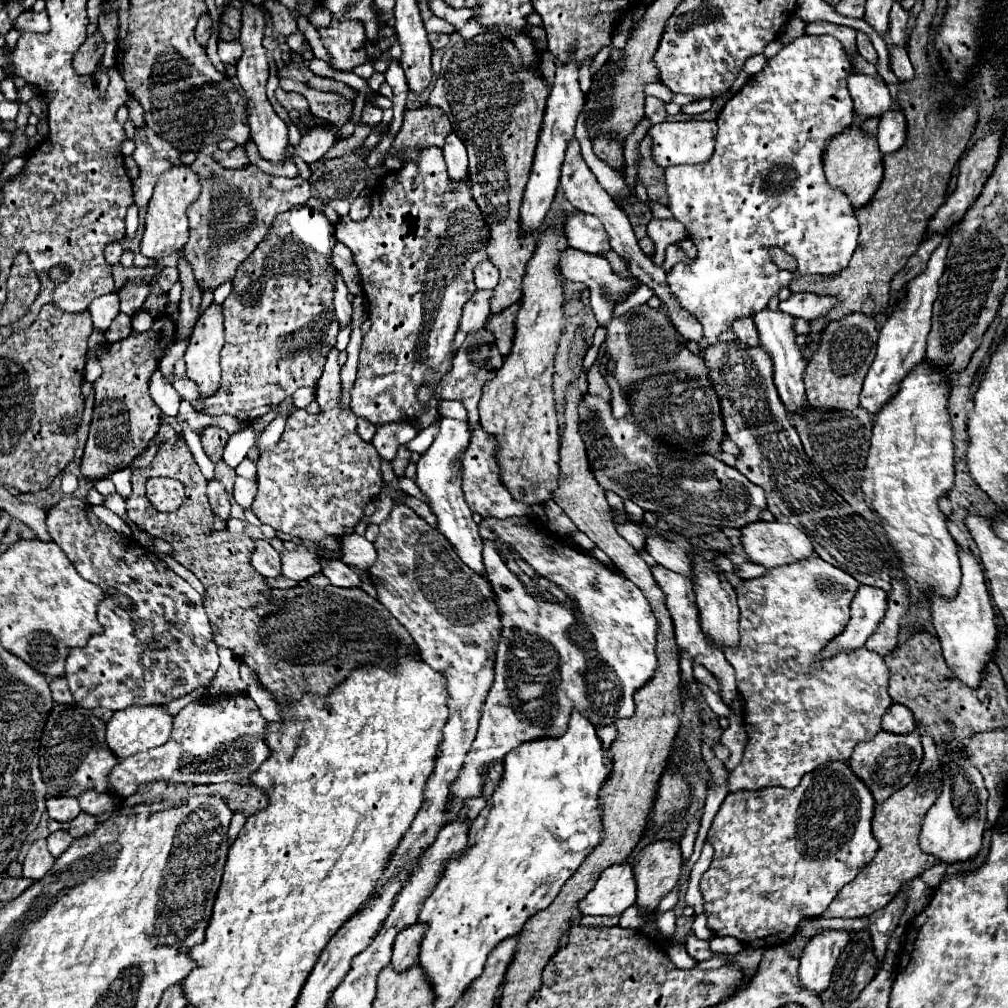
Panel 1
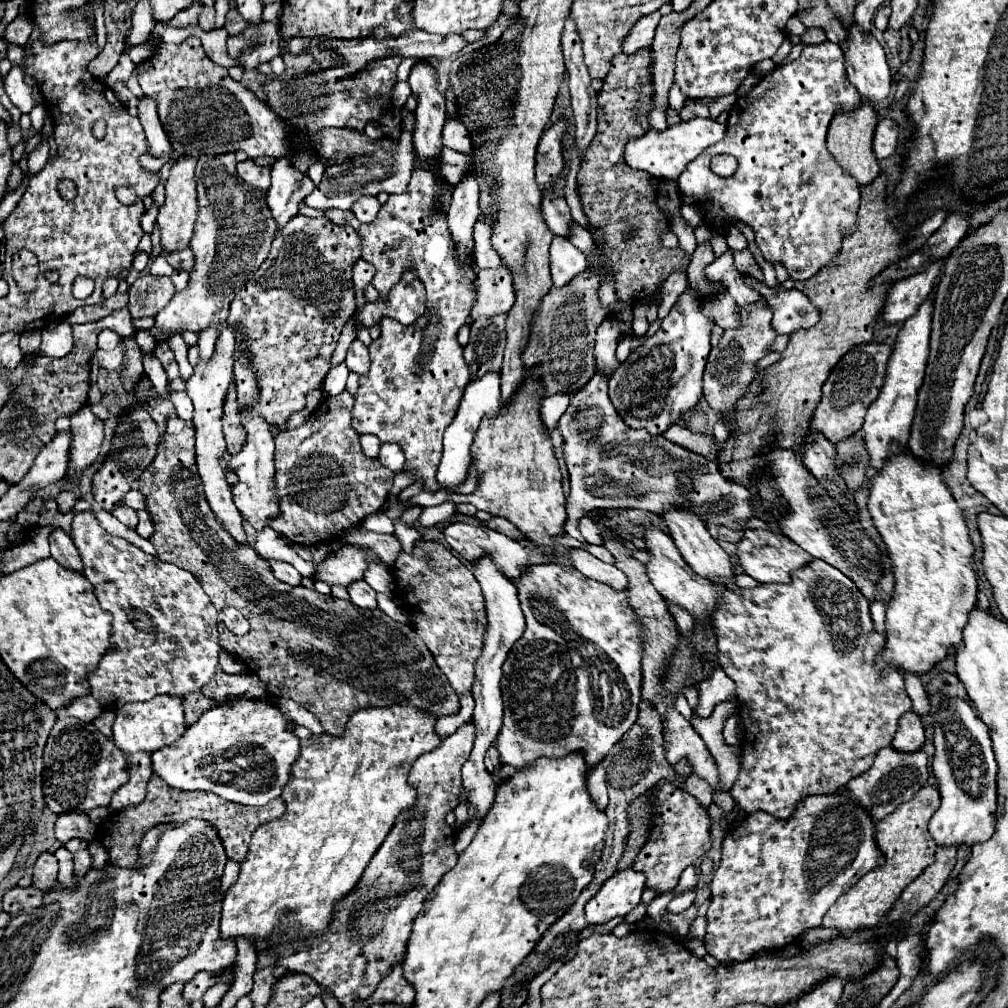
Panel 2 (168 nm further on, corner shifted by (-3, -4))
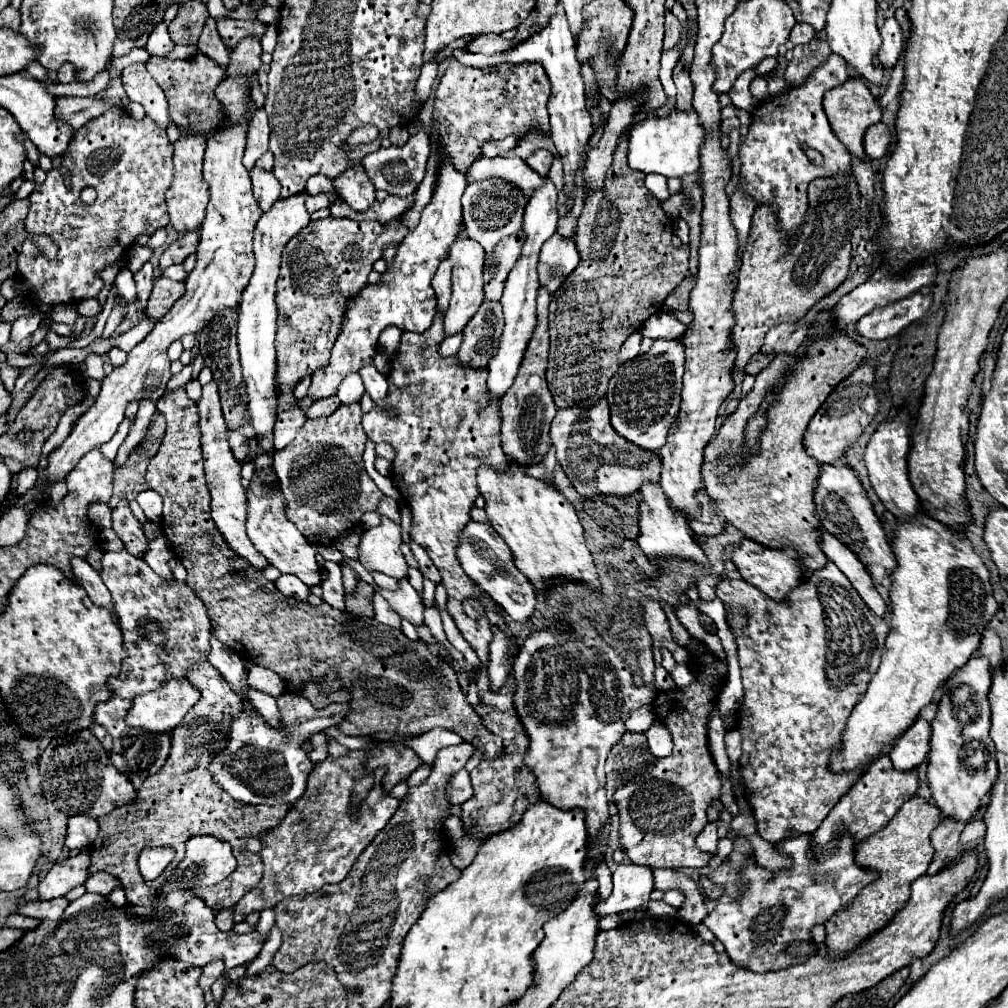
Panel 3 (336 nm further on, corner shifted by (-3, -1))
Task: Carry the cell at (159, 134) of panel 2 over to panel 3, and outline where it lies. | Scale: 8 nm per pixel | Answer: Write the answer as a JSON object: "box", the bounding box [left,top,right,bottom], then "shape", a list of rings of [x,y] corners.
{"box":[121,64,171,128],"shape":[[[145,64],[127,66],[123,70],[121,80],[123,80],[123,86],[125,86],[125,92],[127,92],[129,100],[141,104],[149,118],[153,118],[163,128],[171,122],[163,90],[153,80],[153,76],[147,72]]]}

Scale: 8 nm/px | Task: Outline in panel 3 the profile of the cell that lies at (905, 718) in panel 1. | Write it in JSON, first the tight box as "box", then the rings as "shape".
{"box":[889,718,931,772],"shape":[[[919,718],[893,746],[889,758],[893,768],[901,772],[915,770],[929,754],[929,740],[931,740],[931,726]]]}

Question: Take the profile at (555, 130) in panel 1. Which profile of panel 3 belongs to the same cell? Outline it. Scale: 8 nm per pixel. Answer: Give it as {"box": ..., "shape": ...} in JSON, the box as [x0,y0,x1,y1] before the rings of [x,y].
{"box":[525,150,553,178],"shape":[[[535,150],[525,162],[531,164],[531,168],[535,172],[539,172],[539,176],[545,178],[549,174],[549,168],[551,168],[551,162],[553,162],[553,154],[549,150]]]}

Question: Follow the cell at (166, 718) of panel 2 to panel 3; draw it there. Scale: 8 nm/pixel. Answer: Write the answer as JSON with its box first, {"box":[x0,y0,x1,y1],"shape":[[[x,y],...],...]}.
{"box":[127,676,199,732],"shape":[[[167,676],[165,684],[161,684],[159,688],[151,690],[143,696],[137,696],[133,700],[133,708],[127,714],[127,724],[139,726],[149,732],[171,732],[173,728],[179,726],[179,722],[185,718],[185,714],[197,704],[197,700],[199,700],[199,690],[187,678],[177,680],[173,676]]]}

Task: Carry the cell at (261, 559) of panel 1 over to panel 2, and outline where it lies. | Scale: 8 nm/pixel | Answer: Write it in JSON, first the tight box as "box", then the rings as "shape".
{"box":[271,561,301,585],"shape":[[[271,561],[271,571],[279,581],[289,585],[299,585],[301,581],[301,575],[297,573],[297,569],[285,561]]]}

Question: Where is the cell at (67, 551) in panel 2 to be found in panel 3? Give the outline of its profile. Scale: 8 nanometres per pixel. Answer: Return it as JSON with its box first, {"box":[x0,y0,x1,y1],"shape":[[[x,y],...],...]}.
{"box":[71,560,115,616],"shape":[[[71,560],[71,564],[73,564],[73,574],[77,576],[79,584],[85,588],[85,592],[89,594],[89,598],[91,598],[97,606],[107,608],[107,610],[115,616],[115,608],[113,608],[111,594],[109,594],[109,590],[105,588],[101,576],[99,576],[85,560]]]}

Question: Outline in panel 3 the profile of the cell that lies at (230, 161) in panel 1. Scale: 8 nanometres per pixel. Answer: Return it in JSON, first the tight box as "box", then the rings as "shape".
{"box":[251,168,281,212],"shape":[[[259,168],[251,170],[251,180],[253,180],[253,196],[263,212],[267,212],[277,200],[281,192],[279,180],[275,180],[273,172],[263,172]]]}

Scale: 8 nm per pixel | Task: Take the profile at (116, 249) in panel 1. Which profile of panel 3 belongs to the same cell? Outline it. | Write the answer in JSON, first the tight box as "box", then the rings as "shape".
{"box":[77,298,101,316],"shape":[[[89,298],[89,300],[81,300],[77,304],[77,312],[81,316],[97,316],[101,310],[101,304],[97,302],[97,298]]]}

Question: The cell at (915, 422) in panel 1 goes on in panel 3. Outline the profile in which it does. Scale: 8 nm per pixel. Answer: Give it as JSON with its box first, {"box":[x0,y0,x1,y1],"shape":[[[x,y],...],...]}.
{"box":[829,512,999,776],"shape":[[[925,512],[911,518],[909,522],[895,520],[891,548],[897,556],[897,570],[893,572],[891,586],[891,632],[887,636],[881,666],[869,682],[865,696],[857,702],[851,712],[841,738],[841,750],[831,756],[829,770],[835,774],[857,772],[859,776],[869,770],[869,764],[877,760],[885,746],[893,744],[913,722],[919,712],[933,702],[935,690],[961,666],[967,664],[971,654],[979,648],[981,634],[999,610],[993,598],[989,570],[973,550],[965,534],[957,534],[947,526],[939,524]]]}

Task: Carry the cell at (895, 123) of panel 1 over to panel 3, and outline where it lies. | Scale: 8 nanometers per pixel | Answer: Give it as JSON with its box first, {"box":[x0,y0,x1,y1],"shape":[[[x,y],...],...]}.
{"box":[863,122,891,158],"shape":[[[883,122],[867,128],[867,132],[863,136],[863,146],[865,146],[865,154],[869,158],[883,158],[889,144],[891,144],[891,134]]]}

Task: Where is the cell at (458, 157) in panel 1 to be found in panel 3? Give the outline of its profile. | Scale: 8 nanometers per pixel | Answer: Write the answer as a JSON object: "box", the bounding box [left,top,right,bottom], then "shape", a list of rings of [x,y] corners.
{"box":[443,226,485,336],"shape":[[[463,226],[459,228],[459,236],[451,248],[451,256],[449,260],[453,262],[453,296],[451,296],[451,304],[449,310],[443,318],[443,332],[445,336],[453,336],[463,332],[463,328],[467,326],[467,322],[475,316],[475,312],[479,310],[485,294],[483,294],[483,260],[485,260],[485,250],[475,244],[475,240],[467,240],[467,236],[463,236]]]}

